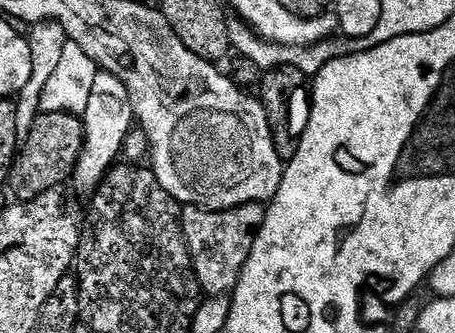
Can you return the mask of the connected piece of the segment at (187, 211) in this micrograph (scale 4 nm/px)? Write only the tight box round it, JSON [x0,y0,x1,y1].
[182,199,266,297]

